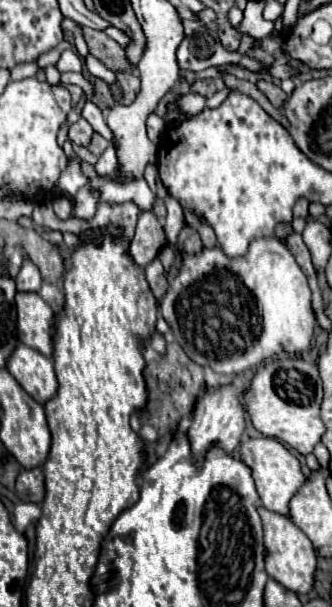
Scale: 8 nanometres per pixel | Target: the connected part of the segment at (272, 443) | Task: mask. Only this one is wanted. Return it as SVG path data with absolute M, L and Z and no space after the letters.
M250 438L244 440L240 446L240 458L252 468L252 476L256 482L256 490L260 494L262 504L278 512L282 516L290 516L290 500L300 490L300 486L306 482L306 476L300 470L300 462L296 456L292 456L278 440L274 438Z

